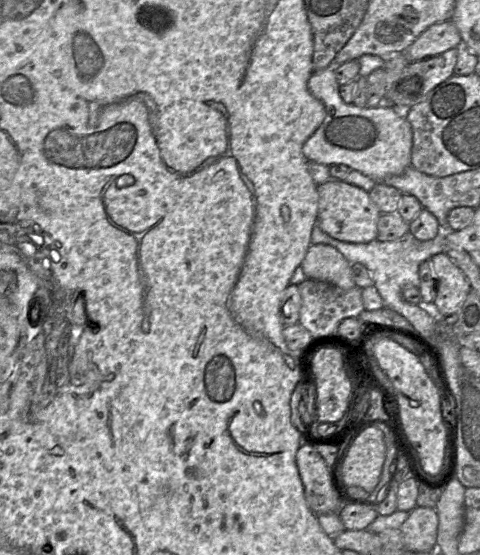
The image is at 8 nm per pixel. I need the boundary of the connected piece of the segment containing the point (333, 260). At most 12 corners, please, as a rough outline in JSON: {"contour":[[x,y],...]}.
{"contour":[[311,244],[306,279],[355,287],[350,262],[329,244]]}

